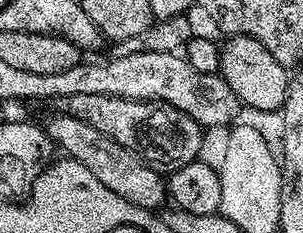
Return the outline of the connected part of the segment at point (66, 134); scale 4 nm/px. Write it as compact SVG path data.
M63 113L52 115L46 122L48 140L52 142L53 148L60 147L65 156L78 165L86 165L94 177L98 177L100 186L110 189L118 197L122 197L124 203L129 203L135 207L144 207L150 212L155 212L156 207L163 208L166 203L166 179L161 172L154 167L149 167L144 160L139 159L130 149L110 141L106 133L98 133L98 129L93 129L91 125L86 125L86 121L78 121L78 117L70 117Z

